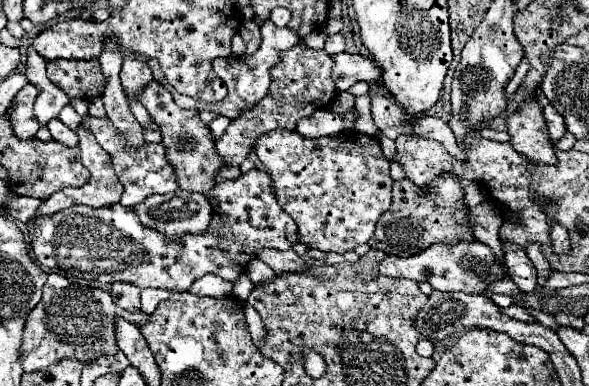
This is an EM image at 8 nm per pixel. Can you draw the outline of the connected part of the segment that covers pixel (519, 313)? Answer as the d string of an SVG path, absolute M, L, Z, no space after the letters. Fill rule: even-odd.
M512 304L510 308L504 308L502 310L504 314L508 314L510 318L516 318L516 320L524 320L524 322L534 322L534 318L528 314L528 310L524 310L522 306L516 306L516 304Z

